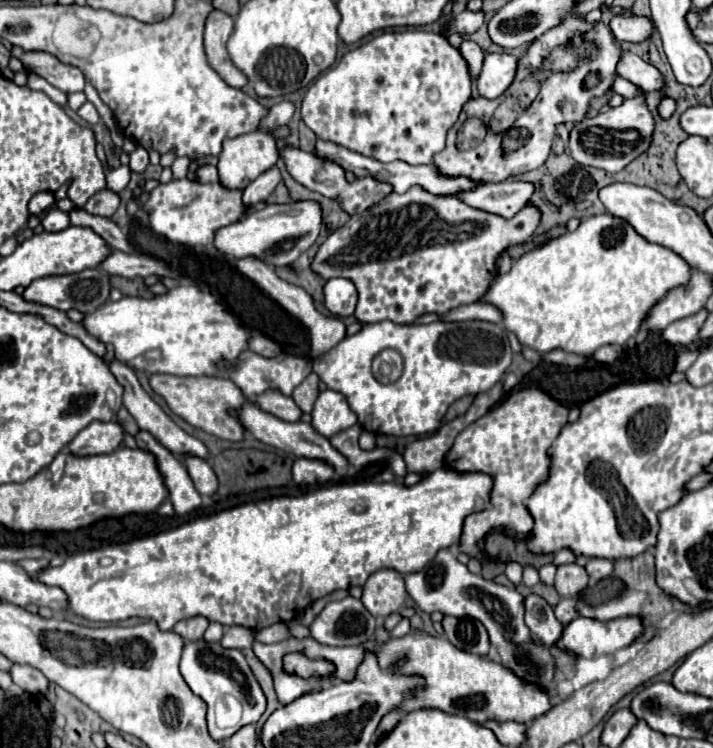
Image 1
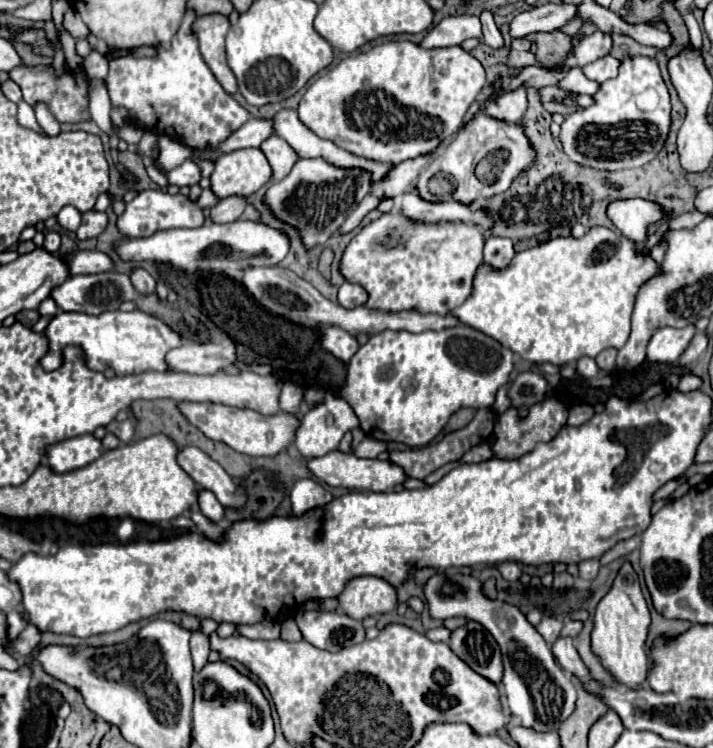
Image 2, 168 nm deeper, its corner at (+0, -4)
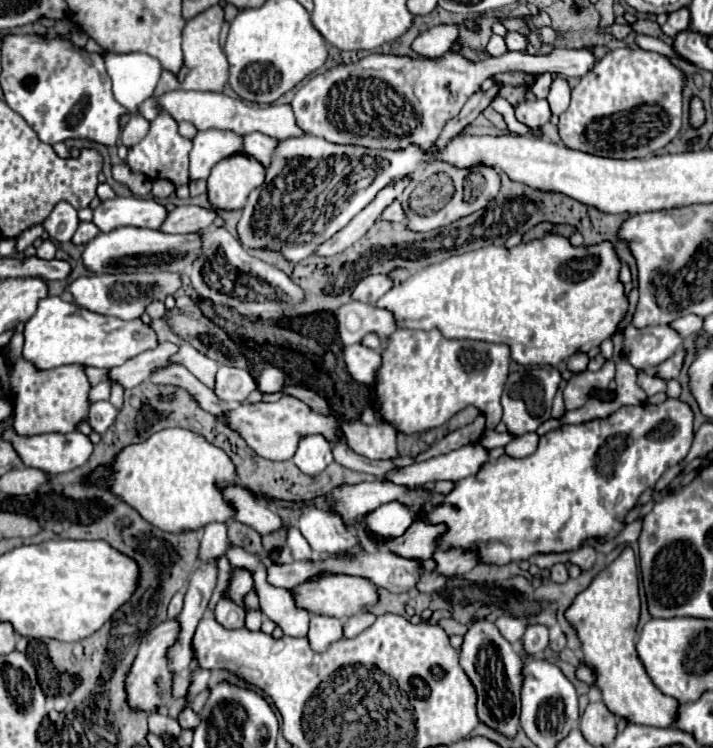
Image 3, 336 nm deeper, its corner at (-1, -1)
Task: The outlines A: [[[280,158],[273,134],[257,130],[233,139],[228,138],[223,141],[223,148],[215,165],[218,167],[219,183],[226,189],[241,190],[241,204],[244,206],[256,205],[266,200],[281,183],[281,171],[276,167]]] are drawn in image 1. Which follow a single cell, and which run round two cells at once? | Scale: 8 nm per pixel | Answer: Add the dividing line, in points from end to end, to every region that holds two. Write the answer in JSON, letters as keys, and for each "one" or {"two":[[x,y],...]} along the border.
{"A":{"two":[[275,166],[256,176],[241,190]]}}

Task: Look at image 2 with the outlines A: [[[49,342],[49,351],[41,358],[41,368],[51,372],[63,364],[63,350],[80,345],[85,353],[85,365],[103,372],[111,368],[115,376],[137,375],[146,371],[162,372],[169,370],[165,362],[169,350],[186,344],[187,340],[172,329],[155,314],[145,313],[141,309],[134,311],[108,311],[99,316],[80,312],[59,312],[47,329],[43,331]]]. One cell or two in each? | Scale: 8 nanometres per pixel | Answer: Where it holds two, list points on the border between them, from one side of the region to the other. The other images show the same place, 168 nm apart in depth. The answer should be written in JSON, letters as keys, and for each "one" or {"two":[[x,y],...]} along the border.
{"A":"one"}

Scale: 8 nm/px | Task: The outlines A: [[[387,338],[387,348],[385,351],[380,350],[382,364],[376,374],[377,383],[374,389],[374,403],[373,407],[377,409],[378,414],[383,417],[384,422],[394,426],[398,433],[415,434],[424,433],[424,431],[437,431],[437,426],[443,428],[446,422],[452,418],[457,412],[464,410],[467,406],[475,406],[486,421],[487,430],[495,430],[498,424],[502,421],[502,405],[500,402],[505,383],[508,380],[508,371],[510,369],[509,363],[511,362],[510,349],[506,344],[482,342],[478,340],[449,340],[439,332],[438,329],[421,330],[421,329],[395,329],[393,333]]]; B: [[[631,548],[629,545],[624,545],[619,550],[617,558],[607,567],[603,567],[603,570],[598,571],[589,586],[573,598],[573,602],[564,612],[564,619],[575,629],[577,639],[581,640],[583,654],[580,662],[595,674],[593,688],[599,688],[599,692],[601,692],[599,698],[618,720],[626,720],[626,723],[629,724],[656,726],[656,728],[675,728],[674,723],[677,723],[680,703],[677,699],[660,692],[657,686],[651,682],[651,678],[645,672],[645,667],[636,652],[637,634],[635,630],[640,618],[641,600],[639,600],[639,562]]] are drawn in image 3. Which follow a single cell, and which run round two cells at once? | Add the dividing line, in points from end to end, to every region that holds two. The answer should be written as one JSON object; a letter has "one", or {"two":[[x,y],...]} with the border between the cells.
{"A":"one","B":"one"}

